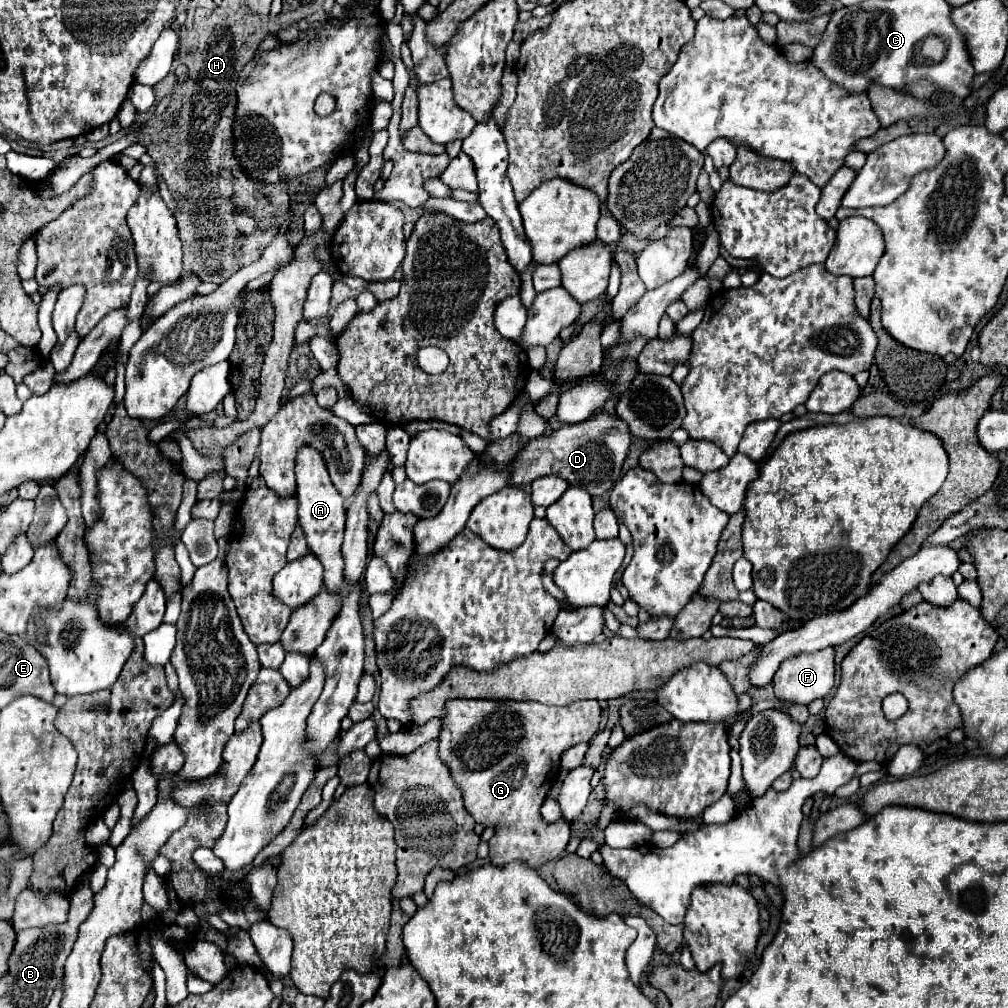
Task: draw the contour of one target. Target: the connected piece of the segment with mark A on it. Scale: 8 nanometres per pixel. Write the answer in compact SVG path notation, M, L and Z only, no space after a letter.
M301 448L297 456L297 500L299 500L299 524L305 532L309 550L323 564L323 586L327 592L341 592L343 588L343 530L345 530L345 500L339 490L331 484L323 458L313 448Z

